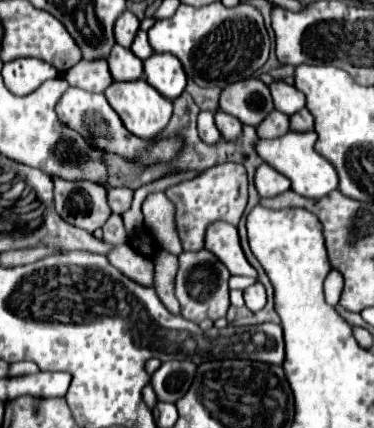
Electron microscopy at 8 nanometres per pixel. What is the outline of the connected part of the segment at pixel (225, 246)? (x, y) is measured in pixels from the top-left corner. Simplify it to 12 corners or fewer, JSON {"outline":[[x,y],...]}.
{"outline":[[222,221],[206,231],[206,247],[230,269],[230,289],[256,283],[234,225]]}

